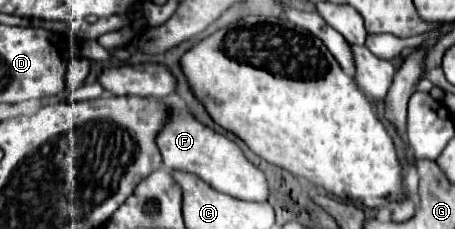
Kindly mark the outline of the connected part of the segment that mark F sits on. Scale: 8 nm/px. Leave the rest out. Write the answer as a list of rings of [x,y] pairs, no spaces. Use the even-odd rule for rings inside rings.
[[[177,108],[177,114],[173,114],[173,122],[169,122],[169,126],[165,126],[165,130],[161,132],[163,134],[157,140],[157,146],[161,146],[165,168],[197,174],[211,188],[239,200],[249,200],[249,202],[269,200],[269,184],[265,174],[243,156],[243,152],[233,140],[203,126],[185,108]]]

